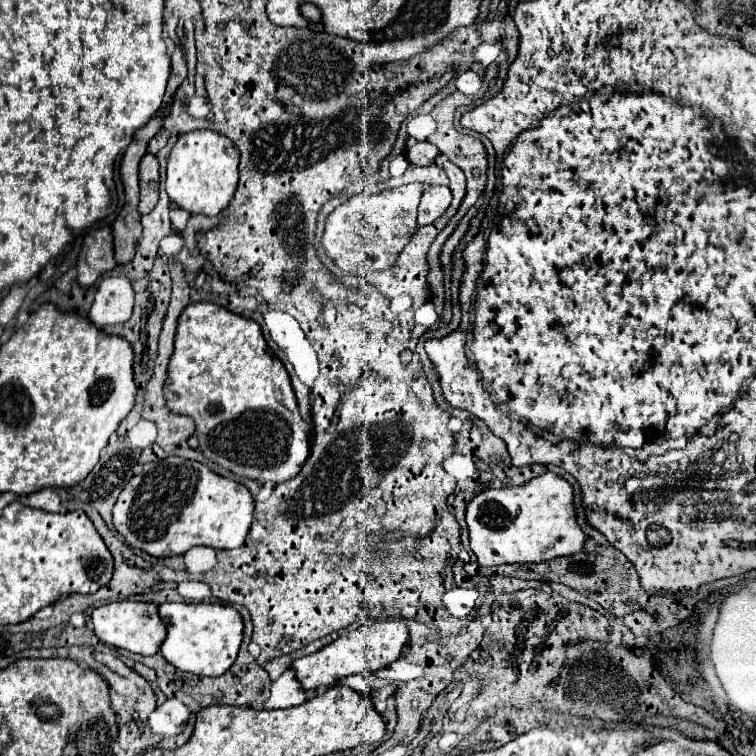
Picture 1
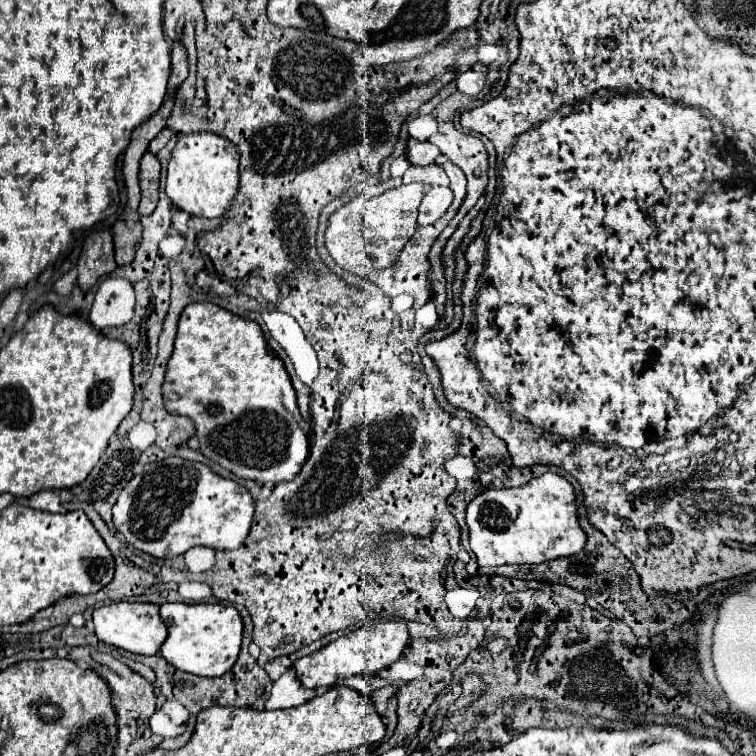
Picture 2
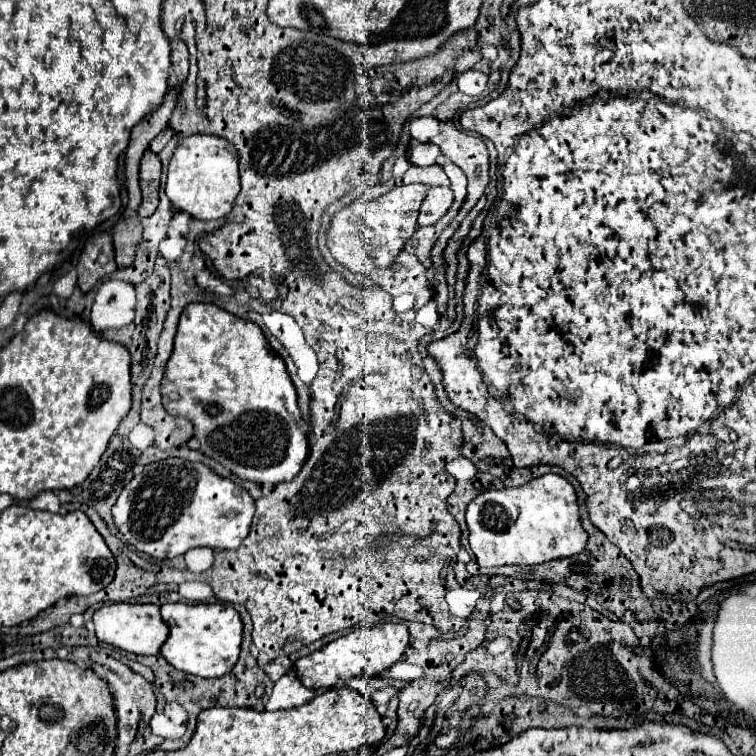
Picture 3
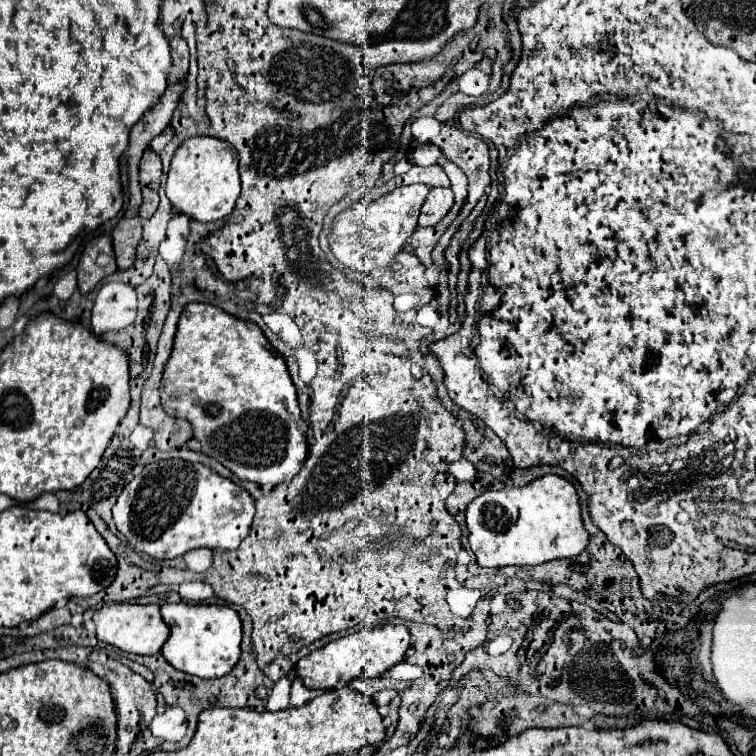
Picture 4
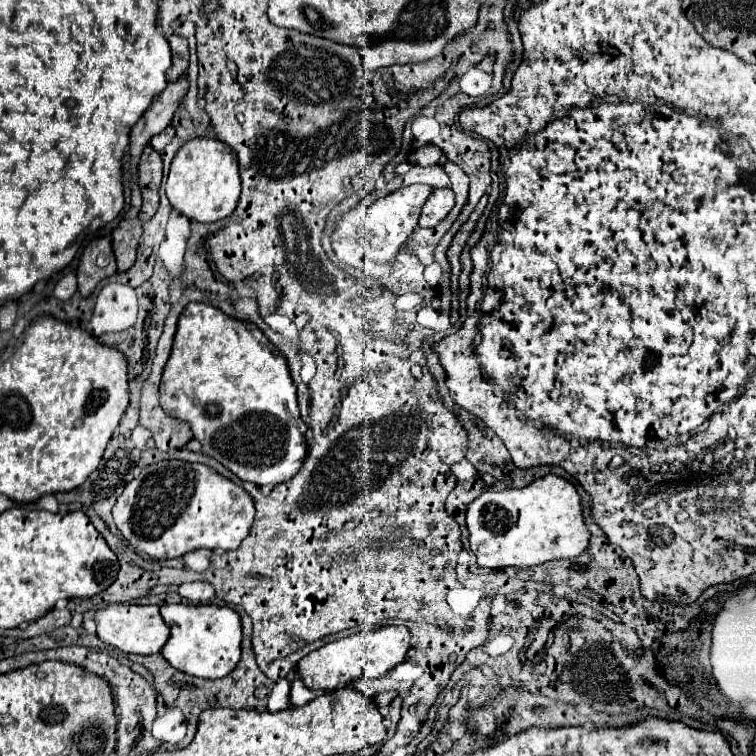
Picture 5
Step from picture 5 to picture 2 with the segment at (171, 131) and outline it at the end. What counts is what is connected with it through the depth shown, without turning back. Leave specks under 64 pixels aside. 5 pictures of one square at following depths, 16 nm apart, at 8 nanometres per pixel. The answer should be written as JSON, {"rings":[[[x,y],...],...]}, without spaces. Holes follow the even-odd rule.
{"rings":[[[164,128],[152,142],[150,142],[150,146],[148,146],[148,150],[150,152],[154,152],[154,154],[158,154],[166,144],[168,144],[168,140],[172,138],[172,130],[168,130],[168,128]]]}

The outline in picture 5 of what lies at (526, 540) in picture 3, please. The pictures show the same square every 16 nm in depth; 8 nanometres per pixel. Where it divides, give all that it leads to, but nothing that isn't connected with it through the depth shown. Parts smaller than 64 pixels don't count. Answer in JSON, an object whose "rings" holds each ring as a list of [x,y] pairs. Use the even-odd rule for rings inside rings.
{"rings":[[[554,474],[534,480],[524,488],[484,492],[466,512],[470,548],[482,568],[528,568],[550,560],[576,558],[590,546],[590,530],[582,516],[576,488]]]}

